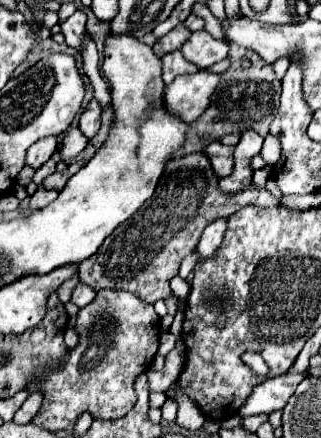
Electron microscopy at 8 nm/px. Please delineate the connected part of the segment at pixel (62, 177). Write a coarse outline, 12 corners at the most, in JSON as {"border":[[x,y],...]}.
{"border":[[71,166],[45,178],[45,188],[61,190],[73,176]]}

